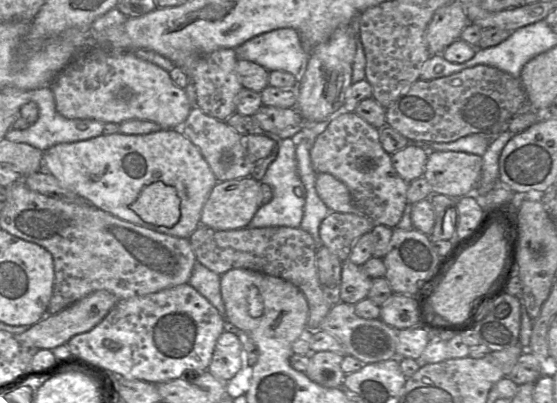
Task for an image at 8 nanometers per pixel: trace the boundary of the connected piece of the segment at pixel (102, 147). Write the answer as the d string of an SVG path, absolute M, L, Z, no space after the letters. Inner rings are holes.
M161 129L149 134L116 133L60 143L43 152L42 170L100 210L147 229L186 239L201 224L203 207L218 182L200 150L180 129ZM156 182L174 187L180 197L180 219L173 227L147 223L132 210L141 191Z

